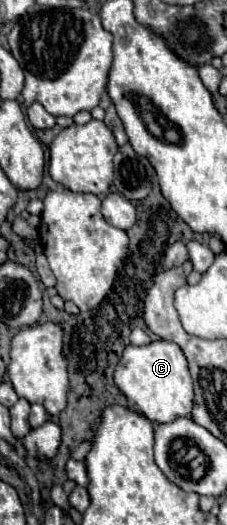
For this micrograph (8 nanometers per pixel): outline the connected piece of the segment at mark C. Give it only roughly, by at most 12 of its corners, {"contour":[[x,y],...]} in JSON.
{"contour":[[173,342],[127,346],[115,384],[151,422],[193,410]]}

